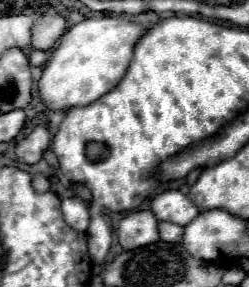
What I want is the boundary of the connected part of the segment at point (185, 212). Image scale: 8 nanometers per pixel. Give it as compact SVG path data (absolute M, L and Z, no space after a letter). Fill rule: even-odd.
M163 190L155 194L149 202L149 208L157 220L167 220L179 226L189 224L199 214L195 204L191 204L191 200L179 190Z

